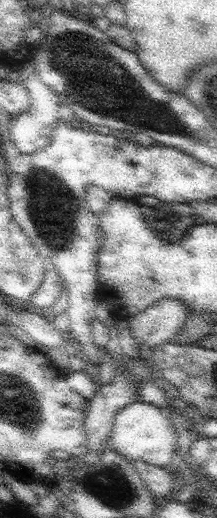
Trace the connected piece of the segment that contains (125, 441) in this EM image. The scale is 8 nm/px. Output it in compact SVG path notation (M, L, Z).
M144 401L131 403L118 412L109 439L114 451L122 453L132 463L142 459L149 465L164 468L170 465L172 455L178 448L178 435L168 412Z

